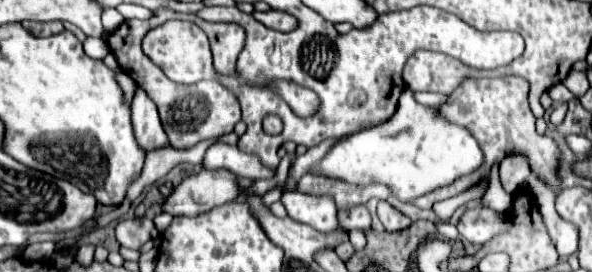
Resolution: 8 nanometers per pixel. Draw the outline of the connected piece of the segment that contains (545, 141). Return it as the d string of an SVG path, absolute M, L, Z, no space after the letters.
M521 76L463 78L463 82L449 94L449 102L445 102L445 106L435 106L435 108L447 122L453 122L457 126L465 126L477 138L477 142L483 150L485 162L483 162L481 170L473 172L471 176L457 178L457 182L453 182L449 186L443 186L441 190L433 190L433 192L413 200L413 204L419 206L419 208L431 208L433 202L459 194L461 190L469 188L471 184L487 178L489 172L491 172L491 166L495 162L501 162L509 154L525 156L529 166L531 166L531 172L539 180L543 180L549 188L559 190L561 188L561 180L559 180L561 150L559 150L559 146L553 138L539 136L535 132L535 116L529 108L527 96L529 96L529 84Z

